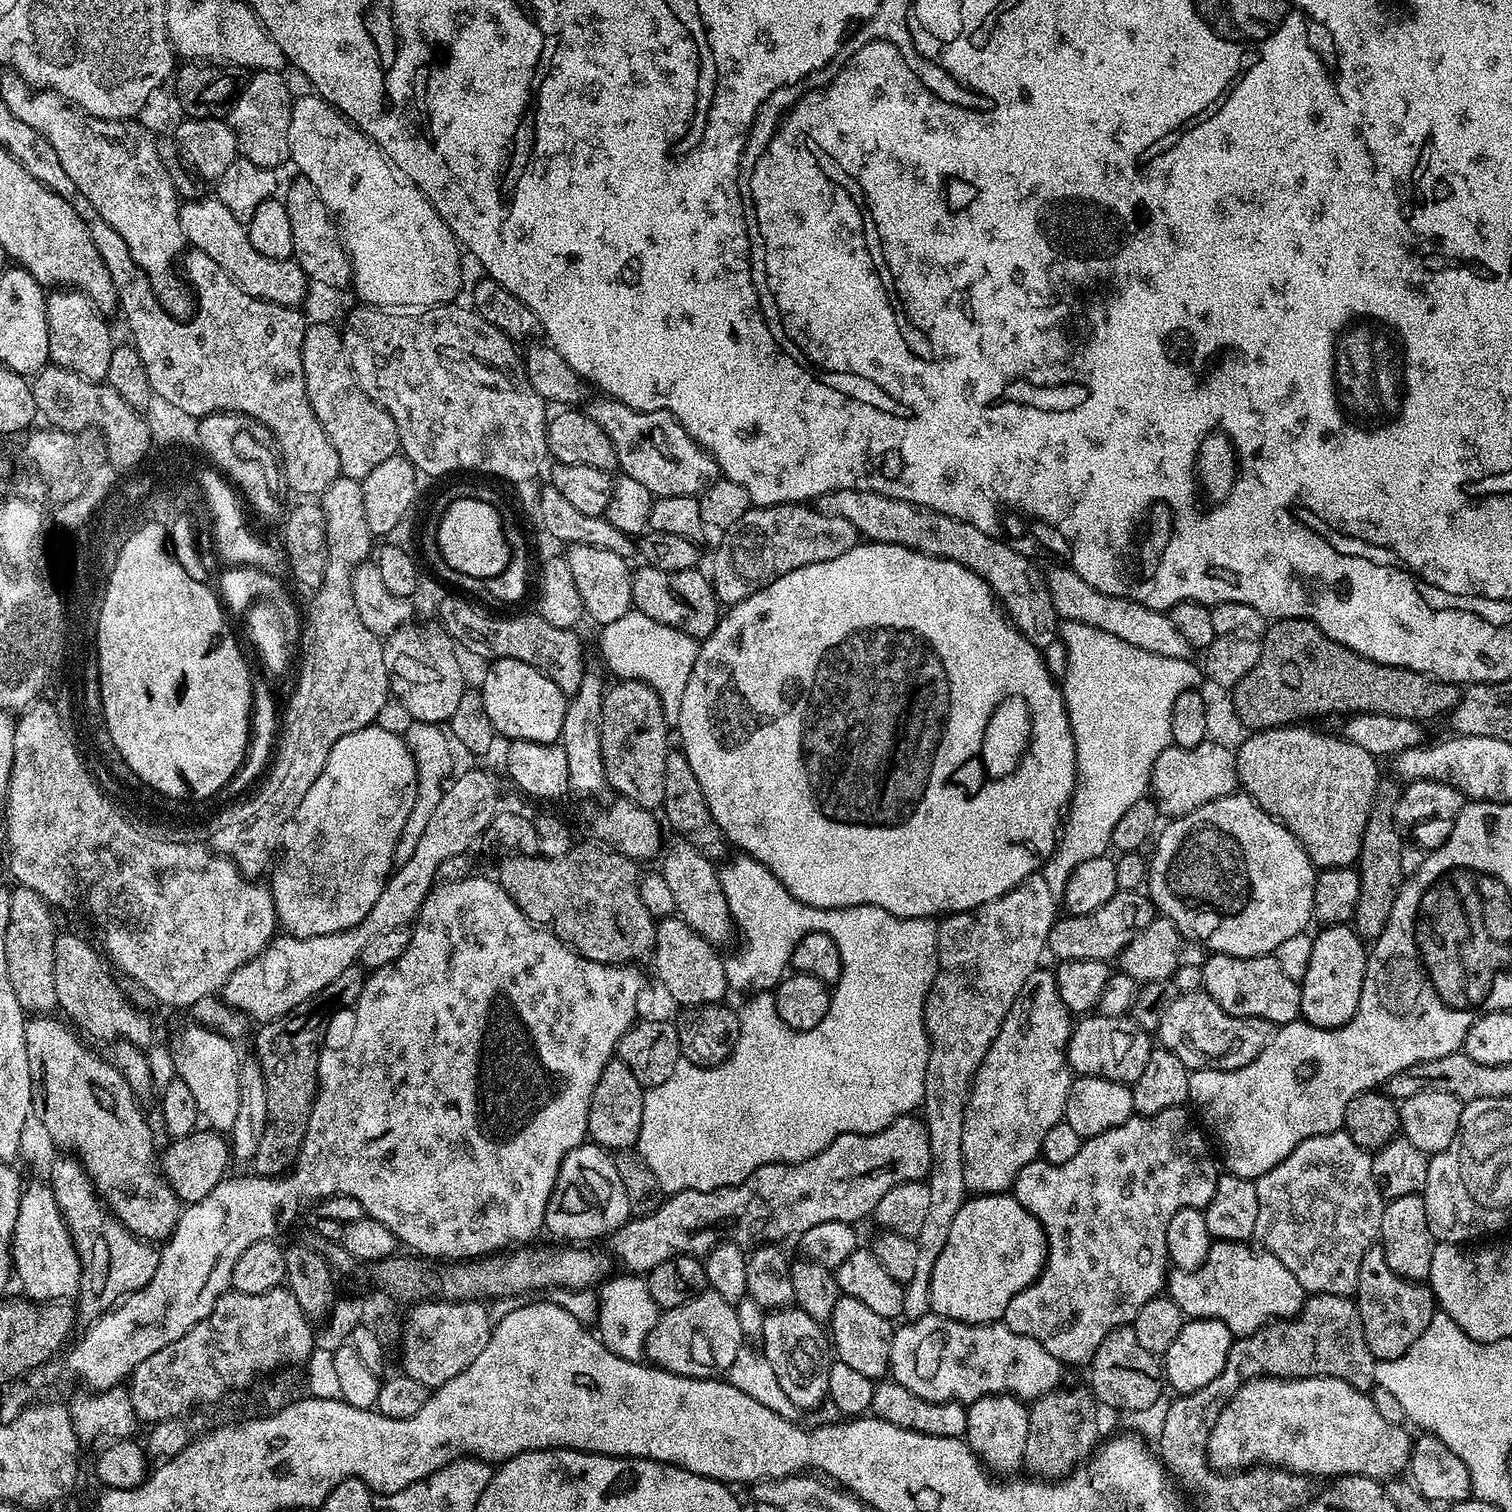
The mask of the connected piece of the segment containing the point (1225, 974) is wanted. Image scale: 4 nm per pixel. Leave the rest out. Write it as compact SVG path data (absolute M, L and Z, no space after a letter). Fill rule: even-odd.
M1217 952L1205 959L1202 969L1203 991L1214 998L1226 1014L1262 1018L1277 1026L1289 1024L1300 1016L1300 985L1282 974L1275 955L1227 956L1224 952Z

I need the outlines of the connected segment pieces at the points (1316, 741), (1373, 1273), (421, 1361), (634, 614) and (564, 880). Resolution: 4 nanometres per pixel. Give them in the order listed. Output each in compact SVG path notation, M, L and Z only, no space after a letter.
M1312 726L1266 728L1253 731L1235 751L1239 787L1296 835L1320 870L1350 868L1359 861L1370 806L1382 779L1377 757L1336 736L1315 732Z
M1378 1246L1362 1254L1354 1299L1360 1311L1366 1346L1370 1346L1370 1354L1377 1360L1393 1360L1406 1354L1406 1350L1410 1350L1410 1346L1414 1346L1414 1342L1424 1333L1426 1326L1430 1326L1432 1317L1438 1311L1436 1297L1427 1283L1394 1274L1394 1270L1386 1266L1386 1254Z
M433 1299L431 1302L416 1302L411 1305L408 1313L403 1313L402 1323L398 1328L398 1349L400 1360L404 1363L403 1375L418 1378L429 1390L441 1388L450 1378L462 1374L482 1350L486 1350L486 1342L490 1342L490 1334L494 1327L492 1313L480 1300L450 1300Z
M635 610L618 618L618 622L603 625L599 632L600 656L605 666L613 672L613 677L640 680L650 686L662 702L666 719L676 721L678 710L682 710L686 682L690 682L690 670L694 670L694 658L698 658L698 641L682 630L654 622L654 618L646 618L646 614Z
M577 843L562 862L546 860L539 854L505 855L499 882L533 924L547 928L587 960L635 965L643 956L653 955L657 926L642 902L637 861L628 860L608 844L587 843Z

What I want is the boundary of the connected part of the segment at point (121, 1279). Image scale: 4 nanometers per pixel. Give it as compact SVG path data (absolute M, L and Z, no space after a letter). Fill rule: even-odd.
M53 1159L50 1187L82 1266L82 1282L78 1297L78 1316L81 1321L93 1322L106 1312L111 1312L131 1292L141 1292L158 1270L159 1251L149 1241L140 1239L120 1219L108 1210L96 1193L88 1171L79 1159ZM153 1248L153 1249L152 1249Z

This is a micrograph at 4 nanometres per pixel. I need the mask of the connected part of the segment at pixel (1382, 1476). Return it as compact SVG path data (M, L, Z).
M1261 1376L1259 1380L1251 1380L1243 1384L1238 1390L1238 1394L1234 1394L1234 1398L1230 1398L1230 1402L1224 1407L1222 1414L1218 1414L1218 1422L1214 1422L1208 1439L1208 1463L1221 1472L1243 1470L1261 1464L1264 1466L1283 1466L1289 1472L1303 1474L1309 1478L1315 1478L1315 1476L1339 1478L1347 1474L1350 1476L1368 1476L1371 1480L1384 1482L1389 1478L1399 1477L1403 1473L1400 1471L1403 1468L1405 1471L1409 1467L1413 1443L1413 1437L1411 1435L1408 1437L1408 1432L1404 1426L1386 1422L1386 1418L1382 1418L1382 1414L1378 1414L1378 1409L1374 1407L1371 1395L1368 1392L1358 1391L1350 1382L1342 1382L1333 1376L1304 1376L1301 1380L1282 1380L1275 1376Z

